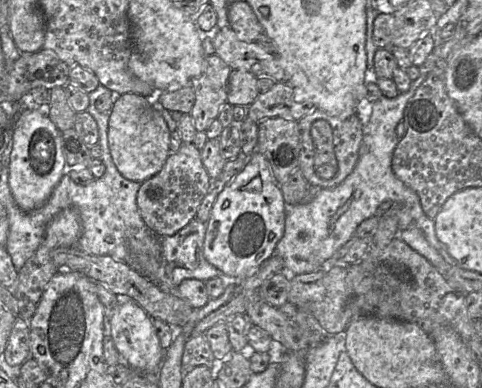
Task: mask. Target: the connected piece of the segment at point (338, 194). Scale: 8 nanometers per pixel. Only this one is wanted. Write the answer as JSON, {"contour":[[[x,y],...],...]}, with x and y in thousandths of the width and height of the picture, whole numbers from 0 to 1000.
{"contour":[[[886,152],[869,173],[871,196],[853,211],[849,232],[828,237],[820,253],[793,247],[776,265],[759,255],[747,258],[739,291],[753,320],[753,358],[734,438],[697,482],[666,487],[643,521],[593,526],[589,603],[577,621],[568,655],[585,665],[589,696],[600,706],[629,706],[672,693],[680,683],[680,668],[734,608],[751,570],[774,559],[797,518],[815,518],[849,536],[857,562],[857,575],[844,590],[824,595],[824,611],[884,665],[917,711],[923,711],[934,683],[921,668],[917,652],[921,631],[902,603],[900,570],[880,549],[865,497],[838,474],[813,438],[815,394],[830,363],[822,348],[822,325],[836,312],[846,260],[902,168],[905,155]]]}

